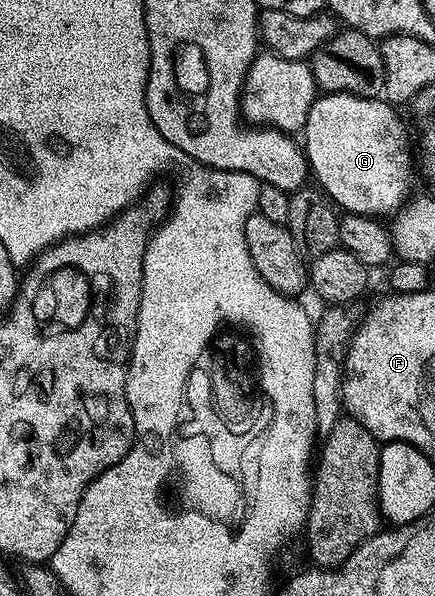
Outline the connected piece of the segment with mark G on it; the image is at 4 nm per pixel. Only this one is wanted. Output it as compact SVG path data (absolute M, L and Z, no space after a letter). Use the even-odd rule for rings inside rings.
M348 93L316 96L309 119L301 130L307 164L313 177L319 180L318 188L344 214L356 213L358 217L383 219L386 213L391 215L402 209L408 200L407 192L411 189L411 145L407 142L407 129L395 113L398 113L396 106L379 97L358 97Z

